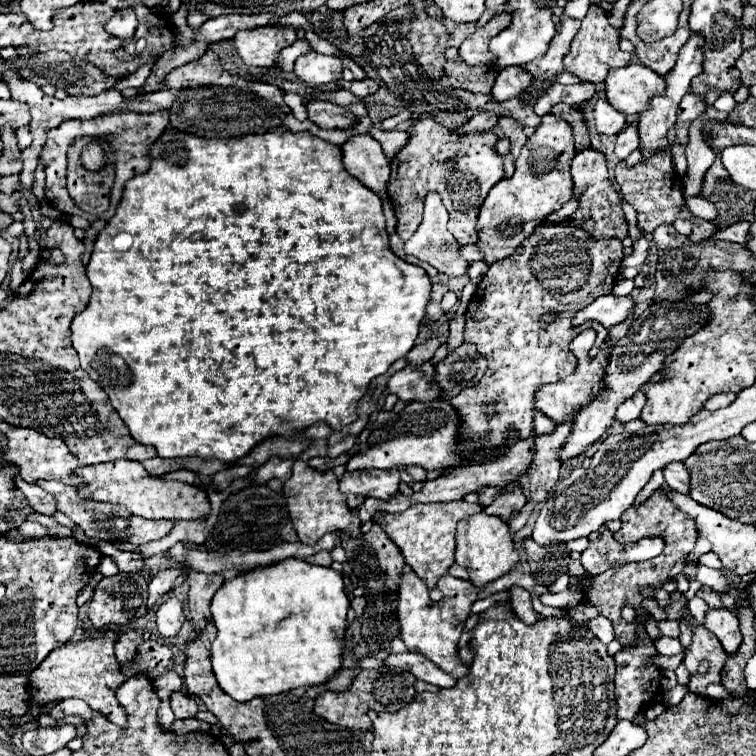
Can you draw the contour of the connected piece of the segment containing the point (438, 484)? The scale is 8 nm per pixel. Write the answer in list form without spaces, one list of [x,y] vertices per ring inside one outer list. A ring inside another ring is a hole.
[[[519,440],[515,442],[511,448],[507,448],[507,452],[503,456],[499,456],[497,460],[489,460],[489,462],[483,462],[483,464],[471,464],[469,468],[457,468],[457,470],[451,470],[451,472],[445,472],[445,474],[439,474],[435,480],[429,480],[419,492],[415,492],[413,496],[403,496],[403,494],[397,494],[393,500],[385,502],[385,500],[375,500],[375,498],[367,498],[363,502],[363,506],[357,510],[359,518],[363,520],[361,524],[361,534],[367,533],[373,525],[373,514],[377,510],[383,510],[383,512],[401,512],[401,510],[407,510],[415,504],[423,504],[423,502],[447,502],[447,500],[459,500],[463,498],[467,492],[475,492],[477,488],[481,486],[503,486],[507,484],[509,480],[515,480],[519,478],[521,472],[525,472],[529,468],[529,464],[533,462],[533,454],[535,454],[535,448],[533,448],[533,442],[531,440]]]

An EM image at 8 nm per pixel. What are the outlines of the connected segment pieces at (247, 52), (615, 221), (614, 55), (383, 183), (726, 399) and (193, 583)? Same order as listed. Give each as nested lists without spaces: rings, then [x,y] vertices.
[[[257,26],[253,30],[239,30],[231,40],[231,48],[247,66],[271,68],[279,48],[295,42],[293,28],[275,28],[275,26]]]
[[[595,148],[577,152],[575,160],[571,162],[571,176],[575,184],[575,196],[581,196],[579,210],[571,216],[573,224],[581,224],[595,238],[611,238],[611,232],[613,232],[613,236],[623,240],[627,236],[627,224],[625,224],[625,216],[621,210],[621,200],[609,182],[605,154]]]
[[[591,4],[587,16],[581,22],[579,32],[575,34],[575,38],[571,42],[569,54],[563,58],[565,70],[571,72],[571,74],[575,74],[575,76],[579,76],[581,80],[599,84],[599,82],[605,80],[609,68],[627,66],[629,62],[631,62],[631,54],[629,52],[623,52],[619,48],[619,32],[609,24],[605,10],[601,6],[597,6],[597,4]]]
[[[353,134],[343,146],[343,164],[347,172],[359,178],[369,190],[387,198],[389,160],[383,156],[381,144],[371,134]]]
[[[719,392],[719,394],[713,394],[707,402],[705,402],[705,408],[707,410],[717,410],[717,408],[723,408],[727,404],[731,404],[735,400],[735,394],[733,392]]]
[[[189,572],[189,612],[193,618],[193,628],[199,628],[199,620],[207,620],[211,616],[209,604],[217,588],[223,584],[221,574],[203,574],[203,572]]]

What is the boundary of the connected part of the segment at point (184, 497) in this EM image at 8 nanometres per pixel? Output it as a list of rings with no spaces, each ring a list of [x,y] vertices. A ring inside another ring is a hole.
[[[115,460],[115,462],[81,466],[74,473],[83,478],[83,486],[77,488],[77,494],[81,498],[123,504],[131,514],[141,516],[141,518],[195,520],[209,514],[209,500],[201,488],[187,482],[179,482],[179,480],[149,476],[147,470],[135,460]]]

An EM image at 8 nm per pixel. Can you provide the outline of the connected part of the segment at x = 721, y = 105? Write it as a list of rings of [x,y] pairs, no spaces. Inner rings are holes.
[[[731,92],[722,93],[718,99],[714,103],[714,107],[720,111],[730,112],[735,108],[736,101],[734,100],[734,96]]]

